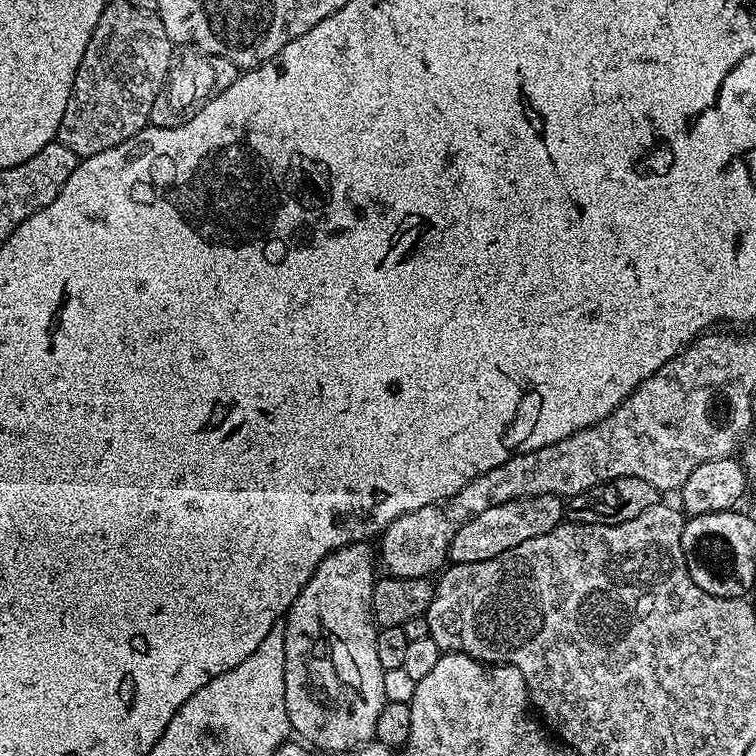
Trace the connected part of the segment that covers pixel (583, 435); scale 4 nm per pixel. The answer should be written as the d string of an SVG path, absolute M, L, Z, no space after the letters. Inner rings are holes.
M619 406L602 422L570 434L570 438L562 442L554 442L538 450L518 452L502 466L486 470L486 474L474 478L457 496L452 497L450 507L456 521L466 521L471 516L482 514L482 510L490 510L490 506L502 506L502 502L514 502L518 498L542 494L554 494L561 498L577 496L596 485L620 478L616 472L610 472L610 458L618 448L618 414Z

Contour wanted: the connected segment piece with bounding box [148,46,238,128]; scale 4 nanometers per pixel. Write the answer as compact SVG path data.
M184 46L172 57L168 68L168 77L164 79L158 98L154 98L154 106L150 110L149 125L153 128L173 128L182 126L208 100L212 100L219 92L224 92L236 81L238 69L230 58L222 58L218 54L203 52L201 48Z

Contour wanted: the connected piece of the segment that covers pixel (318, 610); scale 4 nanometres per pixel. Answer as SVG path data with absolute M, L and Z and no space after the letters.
M365 542L363 544L347 544L346 546L342 546L338 550L334 550L327 558L325 558L322 563L314 570L314 574L310 578L310 582L306 582L306 586L302 586L302 590L300 591L300 596L296 601L292 604L292 609L289 610L286 619L283 621L284 626L284 641L286 642L286 714L290 718L290 722L292 723L292 732L295 735L305 736L300 737L303 738L317 753L320 752L348 752L351 753L353 750L360 747L362 744L367 744L369 740L373 739L376 734L376 727L378 726L378 714L382 714L382 710L385 706L385 698L384 698L384 674L385 670L382 666L382 662L378 662L378 650L376 649L376 633L378 631L377 625L374 623L372 618L372 591L374 590L374 586L376 585L376 581L378 579L377 573L372 573L372 552L374 556L374 548L371 543Z

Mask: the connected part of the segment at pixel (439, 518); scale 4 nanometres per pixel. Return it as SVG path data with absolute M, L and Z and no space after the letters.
M432 505L400 515L381 533L378 552L382 554L384 570L389 575L404 578L431 577L447 563L456 524L441 510L439 505Z

